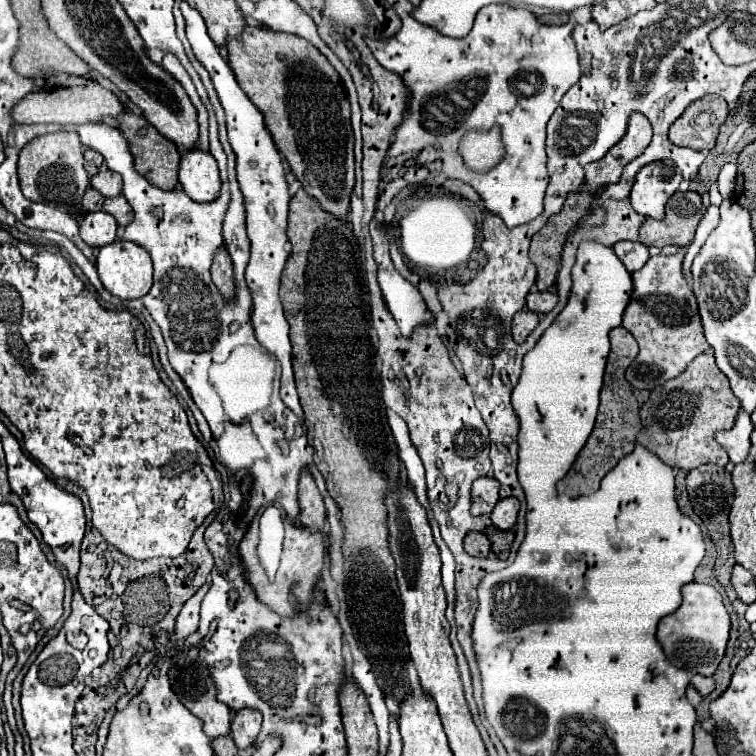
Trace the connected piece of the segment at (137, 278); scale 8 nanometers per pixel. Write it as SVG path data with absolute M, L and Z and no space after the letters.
M116 240L100 248L100 254L96 258L96 268L104 288L118 298L142 298L152 286L152 258L142 246L134 242Z

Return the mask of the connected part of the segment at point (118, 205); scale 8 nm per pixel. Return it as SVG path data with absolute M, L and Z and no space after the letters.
M114 196L104 200L104 210L116 218L120 226L126 226L132 222L132 206L124 200L124 196Z

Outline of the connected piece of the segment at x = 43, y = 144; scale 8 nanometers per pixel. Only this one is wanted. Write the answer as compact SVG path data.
M54 132L28 142L18 160L18 178L22 194L32 202L42 202L68 212L76 220L86 214L82 194L88 188L88 174L82 166L82 144L76 132Z

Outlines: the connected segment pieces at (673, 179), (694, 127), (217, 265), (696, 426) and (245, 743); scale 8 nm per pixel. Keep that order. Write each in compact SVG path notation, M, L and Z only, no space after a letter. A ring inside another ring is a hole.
M670 160L644 166L638 172L636 184L630 194L632 208L644 218L662 220L664 208L670 196L678 190L680 182L682 182L682 176Z
M704 96L690 104L686 112L670 126L670 142L692 150L712 150L718 128L728 118L728 106L722 96Z
M218 248L212 262L212 282L220 290L224 298L234 294L234 274L232 274L232 260L226 248Z
M708 350L694 358L678 378L672 378L650 392L648 402L640 408L642 430L638 432L638 444L658 454L658 458L672 468L692 470L708 462L726 466L726 450L716 442L714 434L718 430L730 430L734 426L738 410L738 398L730 392L730 382L716 366L712 350ZM704 388L712 388L716 392L716 400L706 406L702 406L700 402L700 392Z
M242 708L232 718L232 738L240 750L254 744L262 724L262 714L258 714L254 708Z

